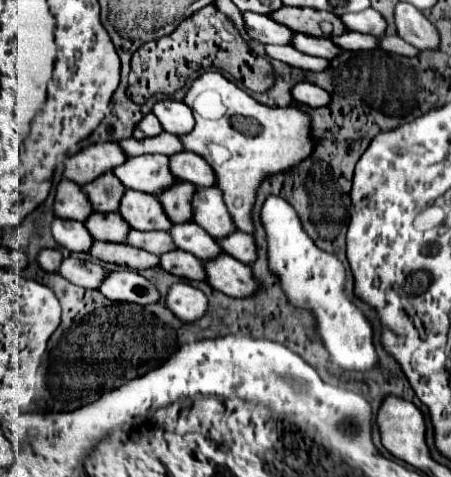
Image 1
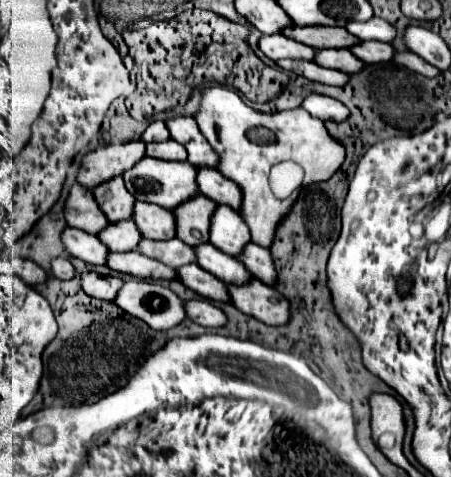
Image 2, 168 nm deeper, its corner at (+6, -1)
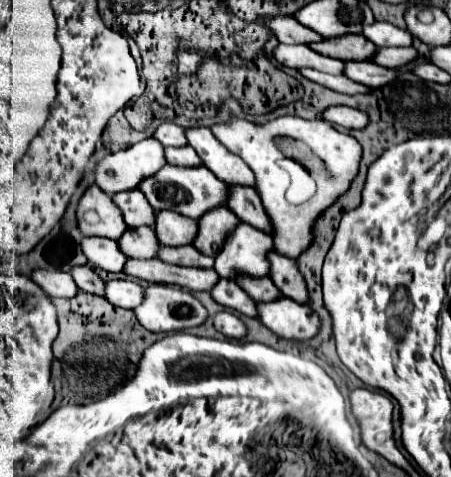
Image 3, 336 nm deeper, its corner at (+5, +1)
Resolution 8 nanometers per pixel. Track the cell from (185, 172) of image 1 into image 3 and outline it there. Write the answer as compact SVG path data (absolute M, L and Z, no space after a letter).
M240 184L228 186L228 208L242 220L248 222L250 226L256 226L258 230L272 232L270 220L262 208L260 196L254 188L246 188Z

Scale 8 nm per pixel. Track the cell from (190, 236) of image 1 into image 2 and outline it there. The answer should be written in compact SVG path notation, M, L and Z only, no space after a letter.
M201 244L195 248L197 254L197 264L215 274L219 280L223 280L225 284L247 284L251 280L251 272L245 268L243 262L239 262L237 258L227 256L225 252L217 250L213 244Z

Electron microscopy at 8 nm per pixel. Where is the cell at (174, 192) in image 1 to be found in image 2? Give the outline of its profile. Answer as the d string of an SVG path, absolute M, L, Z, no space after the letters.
M203 194L183 204L183 208L175 208L173 214L177 218L177 238L193 248L209 242L209 226L215 208L217 204Z

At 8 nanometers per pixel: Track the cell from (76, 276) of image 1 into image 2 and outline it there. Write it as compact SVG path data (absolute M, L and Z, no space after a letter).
M89 272L81 274L81 286L89 296L113 302L123 286L123 280L119 276L99 276L95 272Z

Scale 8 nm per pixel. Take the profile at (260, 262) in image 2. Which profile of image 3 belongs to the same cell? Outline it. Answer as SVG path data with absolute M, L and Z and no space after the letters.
M268 252L268 262L270 262L270 278L274 286L288 298L306 304L308 302L308 290L304 278L300 278L300 270L296 266L296 260L286 258L278 252Z

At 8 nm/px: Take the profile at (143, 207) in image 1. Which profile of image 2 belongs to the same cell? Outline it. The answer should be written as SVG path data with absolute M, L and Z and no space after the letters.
M135 202L135 224L149 240L171 240L177 236L175 232L175 214L159 208L155 204Z

